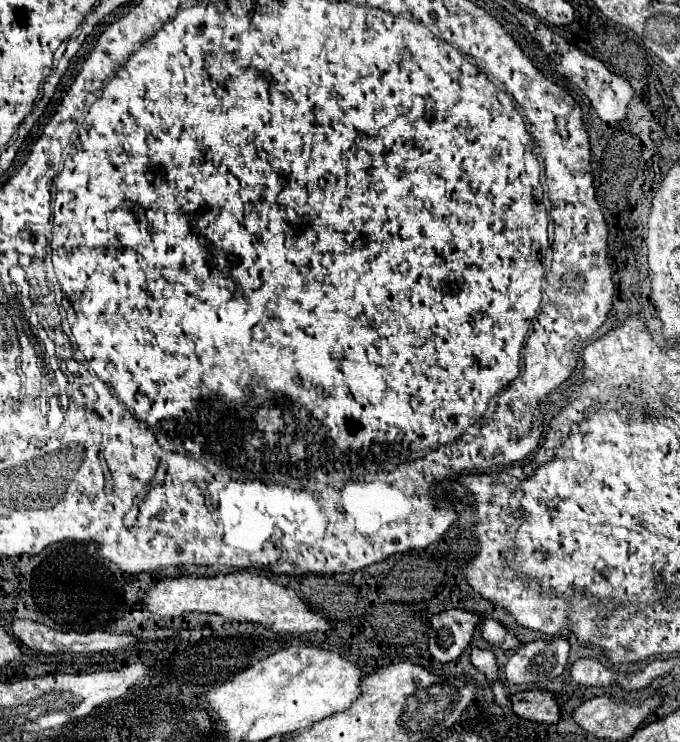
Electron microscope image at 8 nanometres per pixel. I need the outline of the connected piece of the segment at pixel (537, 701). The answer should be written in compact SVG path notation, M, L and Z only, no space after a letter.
M524 690L512 696L512 710L526 720L556 724L562 716L558 694L550 690Z

